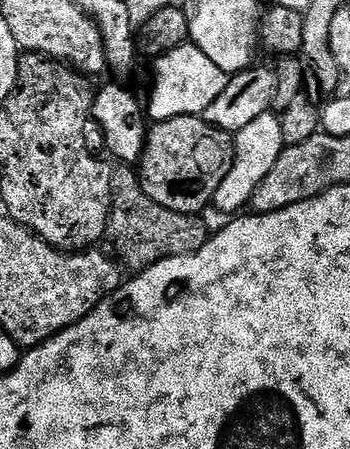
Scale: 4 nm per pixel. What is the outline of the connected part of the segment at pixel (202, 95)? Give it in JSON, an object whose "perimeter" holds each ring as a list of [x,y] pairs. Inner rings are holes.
{"perimeter":[[[184,45],[159,56],[154,60],[153,67],[155,67],[156,87],[151,91],[151,103],[155,106],[156,116],[159,119],[186,115],[202,116],[203,112],[209,109],[209,105],[213,105],[213,101],[221,97],[229,78],[194,45]]]}

